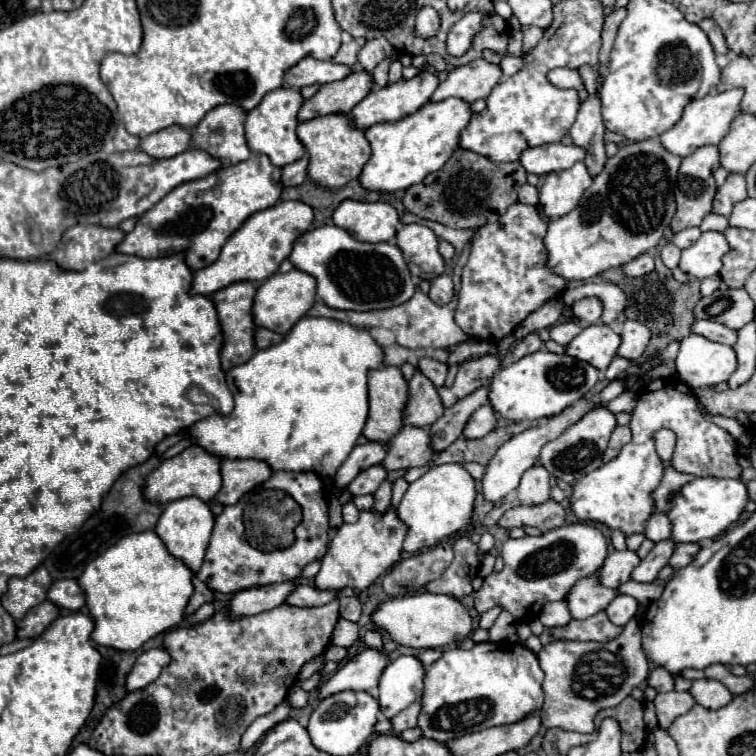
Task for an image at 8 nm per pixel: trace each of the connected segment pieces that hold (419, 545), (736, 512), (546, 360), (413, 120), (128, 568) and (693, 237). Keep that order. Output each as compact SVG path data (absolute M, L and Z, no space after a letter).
M435 465L423 477L409 483L399 507L397 517L407 525L407 535L403 543L403 551L417 553L437 545L441 539L455 535L463 529L473 515L473 501L477 489L473 477L465 471L463 465Z
M695 477L679 491L675 491L669 499L671 507L667 511L667 517L671 521L671 539L675 543L699 543L703 539L713 539L739 519L747 501L747 487L739 479Z
M543 349L501 367L491 377L489 403L499 417L505 417L509 421L533 421L561 413L585 393L589 393L595 387L597 379L599 371L593 365L573 359L569 355L555 355Z
M445 99L441 103L425 103L417 113L395 123L379 123L365 131L371 145L371 157L365 163L359 183L369 191L393 193L421 183L433 171L439 171L459 145L459 135L471 119L469 103L461 99Z
M143 531L119 539L109 551L87 563L77 579L85 593L85 605L95 621L91 639L103 647L135 651L157 633L179 625L193 593L191 577L191 569L167 553L155 531Z
M687 227L687 229L681 229L673 235L673 243L679 247L679 249L685 249L689 245L693 245L697 239L699 239L701 231L699 227Z

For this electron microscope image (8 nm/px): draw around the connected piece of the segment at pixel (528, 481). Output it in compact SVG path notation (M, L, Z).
M537 465L523 473L521 483L517 487L517 499L521 505L541 505L549 499L549 473Z

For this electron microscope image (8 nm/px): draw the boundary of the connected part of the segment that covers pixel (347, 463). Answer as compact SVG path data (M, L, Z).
M365 443L365 445L357 445L351 455L343 461L343 465L337 469L335 475L335 485L337 489L345 489L359 471L379 465L385 457L385 445L383 443Z

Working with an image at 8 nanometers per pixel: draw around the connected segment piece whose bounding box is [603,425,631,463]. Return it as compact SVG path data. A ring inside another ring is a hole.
M619 425L619 427L613 431L611 439L609 439L609 447L607 447L605 455L603 455L603 461L605 461L605 463L609 463L611 459L615 459L615 457L619 455L621 447L623 447L625 443L629 443L629 441L631 441L631 429L629 429L629 427L621 427L621 425Z

